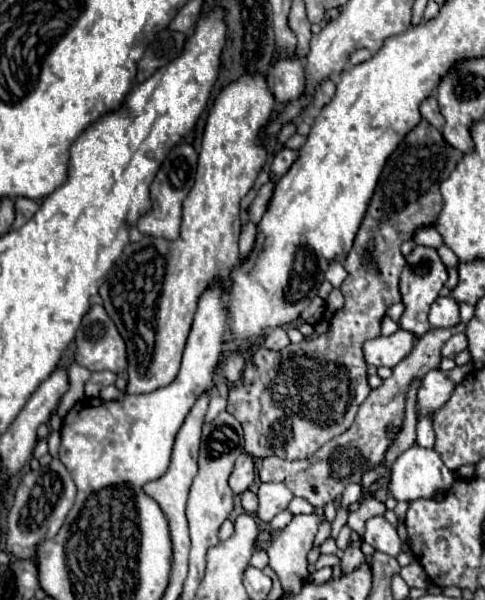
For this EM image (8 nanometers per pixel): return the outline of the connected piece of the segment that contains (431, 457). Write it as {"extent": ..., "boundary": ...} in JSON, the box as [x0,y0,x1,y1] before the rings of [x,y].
{"extent":[389,445,455,501],"boundary":[[[413,445],[407,451],[403,451],[393,467],[391,467],[391,483],[389,483],[389,491],[397,501],[415,501],[415,499],[429,499],[433,497],[435,489],[449,489],[455,481],[455,473],[451,469],[445,467],[443,459],[439,457],[439,453],[435,453],[435,449],[425,449],[421,445]]]}

